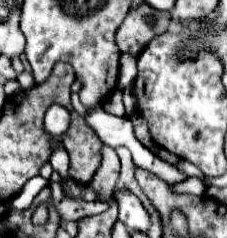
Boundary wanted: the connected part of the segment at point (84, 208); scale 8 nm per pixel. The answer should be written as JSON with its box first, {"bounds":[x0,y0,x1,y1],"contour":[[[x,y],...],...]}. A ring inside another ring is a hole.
{"bounds":[51,183,109,221],"contour":[[[59,183],[51,185],[51,197],[53,197],[53,205],[57,207],[61,221],[79,221],[81,217],[89,217],[109,208],[109,203],[101,201],[87,202],[83,199],[71,199],[71,197],[67,201],[63,197],[63,189]]]}

